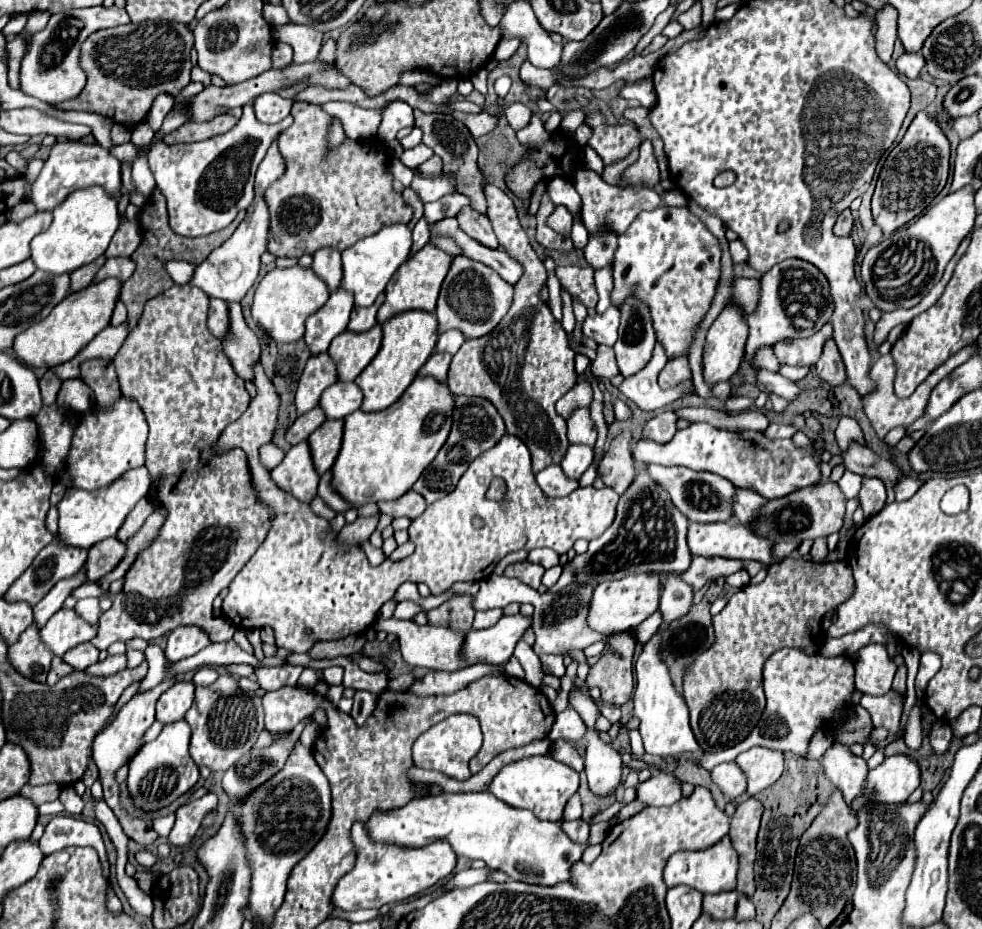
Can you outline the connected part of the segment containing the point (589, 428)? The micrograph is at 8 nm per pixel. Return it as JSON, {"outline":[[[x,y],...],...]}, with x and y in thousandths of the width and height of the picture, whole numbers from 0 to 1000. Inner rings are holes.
{"outline":[[[590,438],[586,445],[577,451],[577,470],[581,477],[594,477],[604,481],[608,473],[608,462],[602,451],[600,438]]]}

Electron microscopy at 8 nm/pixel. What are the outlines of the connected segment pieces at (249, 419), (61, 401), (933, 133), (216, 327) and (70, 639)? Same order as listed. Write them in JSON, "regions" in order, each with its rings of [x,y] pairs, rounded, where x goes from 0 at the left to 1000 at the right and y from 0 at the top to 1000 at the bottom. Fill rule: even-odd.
{"regions":[[[[266,393],[260,395],[258,412],[262,427],[243,453],[235,455],[223,468],[219,485],[229,488],[231,483],[243,481],[252,488],[258,524],[264,537],[278,548],[278,565],[262,595],[233,630],[233,638],[227,645],[227,660],[243,677],[274,673],[280,679],[282,696],[298,703],[315,703],[325,690],[372,681],[382,671],[388,651],[394,649],[412,625],[433,628],[441,640],[449,640],[465,625],[490,625],[498,621],[514,595],[559,589],[573,597],[588,580],[602,582],[610,578],[626,559],[630,533],[620,524],[590,524],[577,535],[557,535],[545,518],[535,477],[522,468],[512,468],[504,481],[478,501],[461,531],[435,544],[435,548],[421,559],[416,576],[423,584],[423,595],[410,604],[390,604],[378,610],[368,589],[347,587],[339,574],[327,582],[323,572],[327,565],[333,565],[333,561],[276,518],[274,505],[264,494],[264,481],[276,477],[280,468],[284,425]],[[504,513],[510,513],[516,522],[516,535],[512,535],[512,539],[494,537],[498,520]],[[482,554],[490,557],[494,567],[484,569],[480,563]]],[[[72,408],[72,410],[64,410],[62,419],[58,423],[58,436],[78,442],[78,445],[87,445],[93,440],[93,419],[82,410],[82,408]]],[[[940,119],[934,122],[918,154],[903,167],[889,208],[889,234],[901,253],[938,231],[960,206],[966,191],[966,167],[966,150],[954,128]]],[[[215,322],[215,330],[213,330],[213,356],[223,363],[229,365],[233,361],[233,330],[229,324],[225,322]]],[[[60,656],[42,677],[42,688],[58,707],[62,707],[72,696],[93,690],[97,681],[99,677],[85,668],[76,656]]]]}

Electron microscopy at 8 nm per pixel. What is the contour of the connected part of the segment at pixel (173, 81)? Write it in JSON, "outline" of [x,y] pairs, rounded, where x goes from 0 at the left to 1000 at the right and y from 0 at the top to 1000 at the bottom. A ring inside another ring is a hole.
{"outline":[[[148,23],[148,25],[129,25],[113,31],[103,31],[91,38],[82,51],[82,72],[89,79],[89,91],[80,100],[80,104],[70,107],[55,113],[62,119],[91,119],[105,124],[109,128],[115,128],[115,132],[121,132],[129,139],[140,137],[150,128],[150,122],[158,109],[160,102],[172,100],[174,104],[180,104],[188,91],[192,91],[195,83],[195,57],[197,53],[197,33],[190,27],[184,25],[168,25],[168,23]]]}

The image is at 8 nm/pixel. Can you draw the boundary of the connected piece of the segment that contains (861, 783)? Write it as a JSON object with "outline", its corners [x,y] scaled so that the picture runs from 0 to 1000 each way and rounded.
{"outline":[[[846,802],[842,811],[836,815],[836,823],[840,826],[842,839],[856,849],[858,860],[867,869],[871,858],[881,856],[881,841],[885,826],[877,815],[865,811],[860,802]]]}

